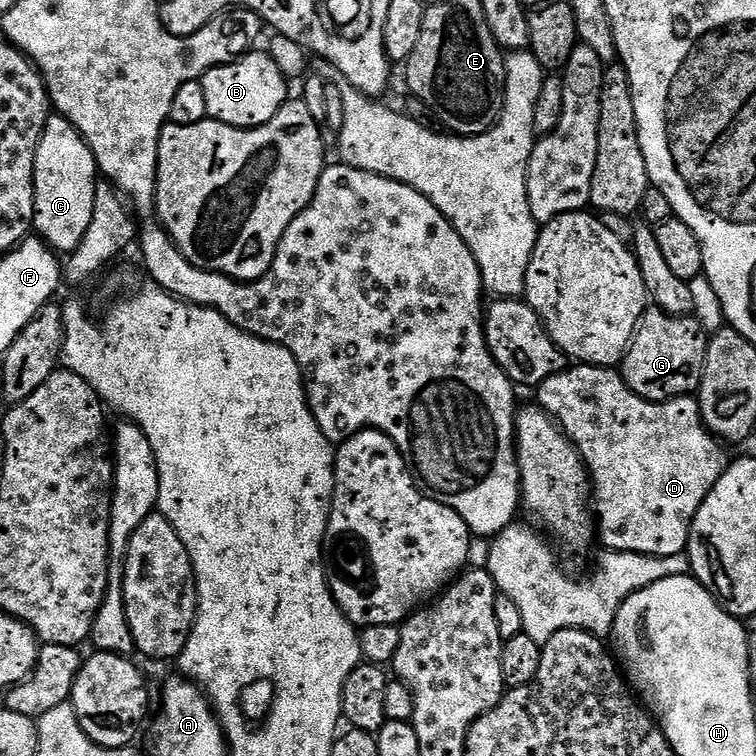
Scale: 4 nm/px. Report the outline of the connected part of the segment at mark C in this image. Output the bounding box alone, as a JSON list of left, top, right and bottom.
[34,115,96,254]

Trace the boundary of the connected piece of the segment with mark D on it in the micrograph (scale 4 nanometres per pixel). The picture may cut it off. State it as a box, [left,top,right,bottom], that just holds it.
[538,364,730,556]

